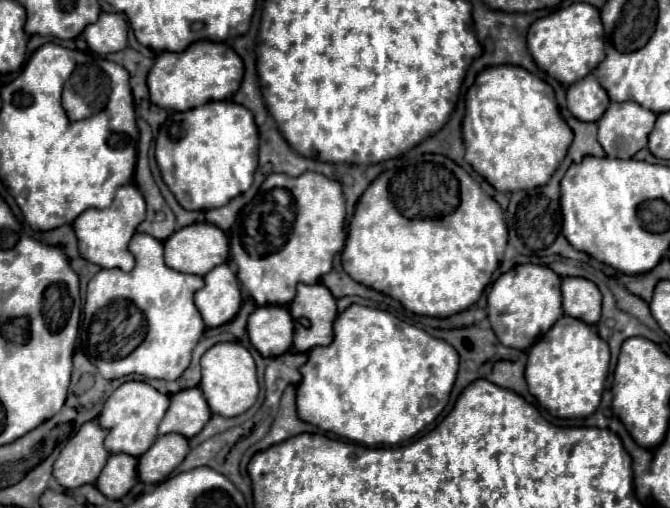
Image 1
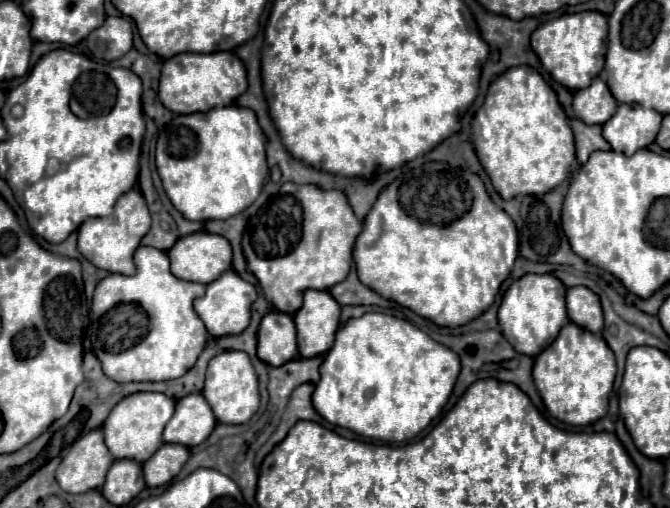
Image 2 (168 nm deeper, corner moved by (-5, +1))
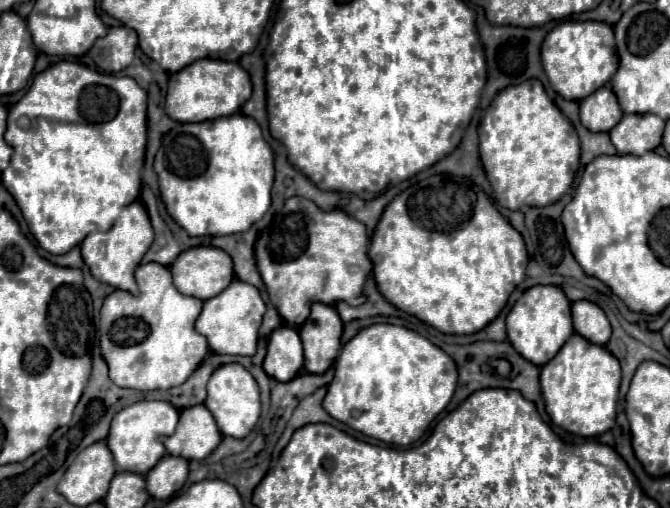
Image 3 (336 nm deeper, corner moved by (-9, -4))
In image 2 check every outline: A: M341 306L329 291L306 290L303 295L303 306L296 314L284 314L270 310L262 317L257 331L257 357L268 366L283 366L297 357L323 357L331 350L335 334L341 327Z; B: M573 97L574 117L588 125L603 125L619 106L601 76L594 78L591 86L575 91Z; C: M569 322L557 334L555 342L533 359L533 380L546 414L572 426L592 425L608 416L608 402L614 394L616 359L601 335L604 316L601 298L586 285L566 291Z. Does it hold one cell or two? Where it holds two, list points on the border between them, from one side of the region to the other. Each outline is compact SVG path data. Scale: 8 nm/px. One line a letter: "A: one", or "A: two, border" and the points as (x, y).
A: two, border (293, 316), (297, 336), (299, 356)
B: one
C: two, border (569, 321), (573, 321), (591, 333), (600, 335)

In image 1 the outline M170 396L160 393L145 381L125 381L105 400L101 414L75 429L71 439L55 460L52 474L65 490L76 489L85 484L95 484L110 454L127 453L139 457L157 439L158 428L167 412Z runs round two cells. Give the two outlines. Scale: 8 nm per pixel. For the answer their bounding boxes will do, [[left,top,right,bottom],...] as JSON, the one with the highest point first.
[[98,381,170,457],[52,418,110,490]]

